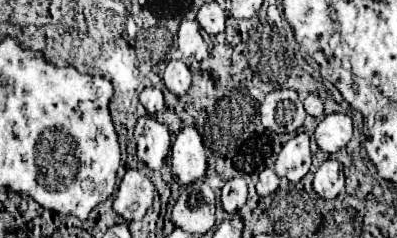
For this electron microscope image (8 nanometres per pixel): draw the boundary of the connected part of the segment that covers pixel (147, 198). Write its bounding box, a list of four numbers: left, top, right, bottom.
[113,169,155,221]

